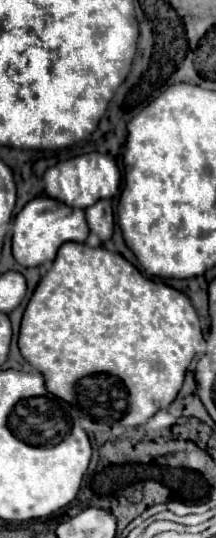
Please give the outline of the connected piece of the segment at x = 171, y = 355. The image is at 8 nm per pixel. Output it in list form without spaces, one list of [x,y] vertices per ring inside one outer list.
[[[66,242],[26,306],[18,346],[24,360],[44,374],[50,394],[80,406],[92,420],[140,426],[176,398],[200,340],[200,320],[186,294],[148,280],[118,252]]]

